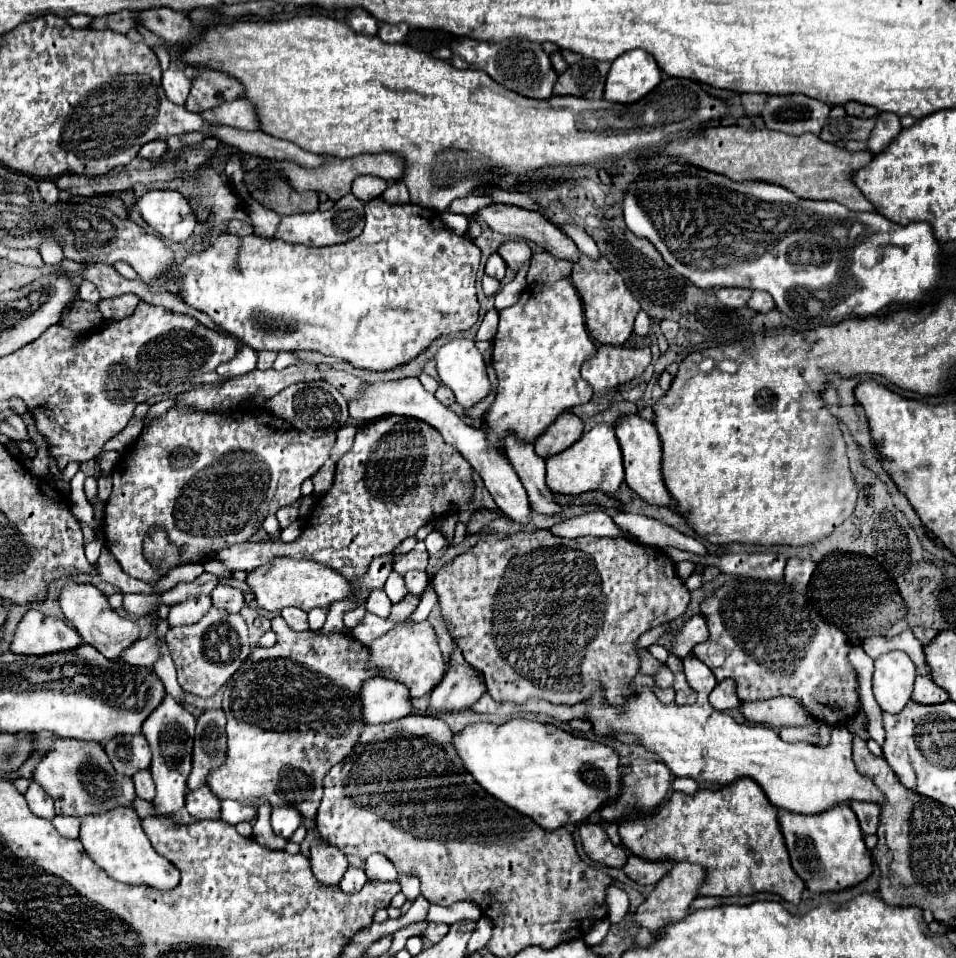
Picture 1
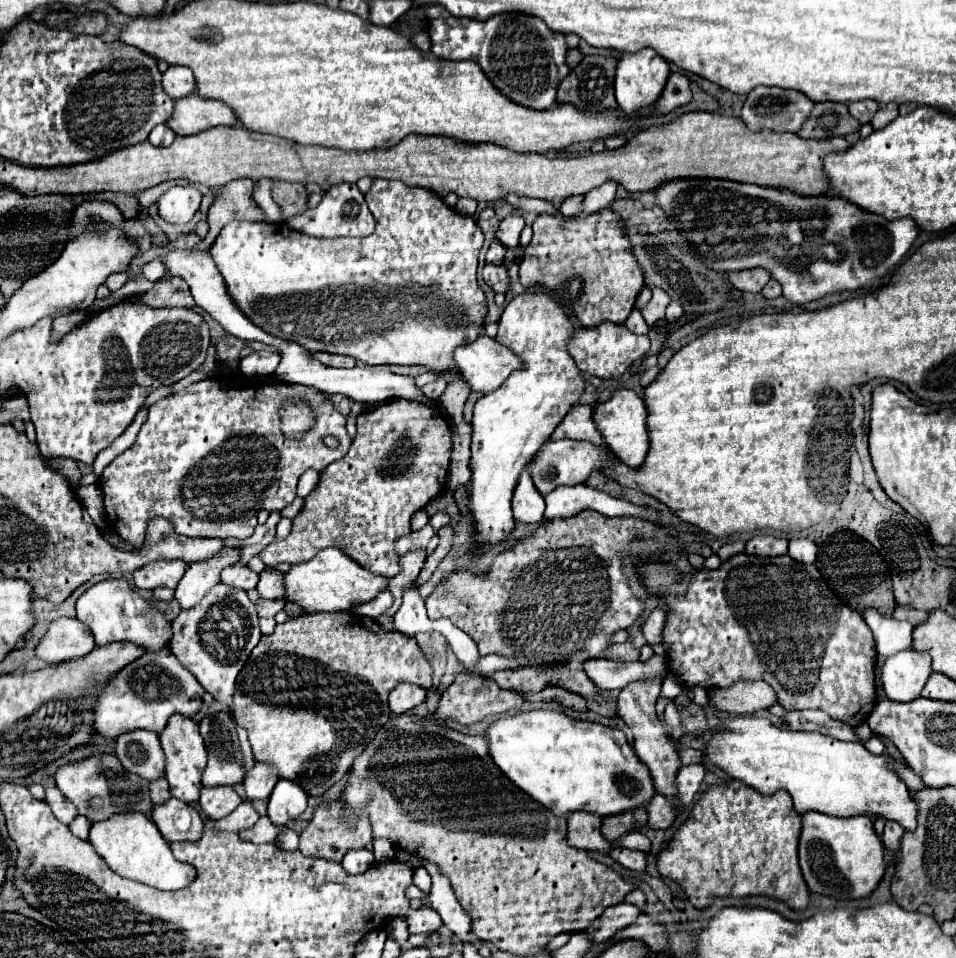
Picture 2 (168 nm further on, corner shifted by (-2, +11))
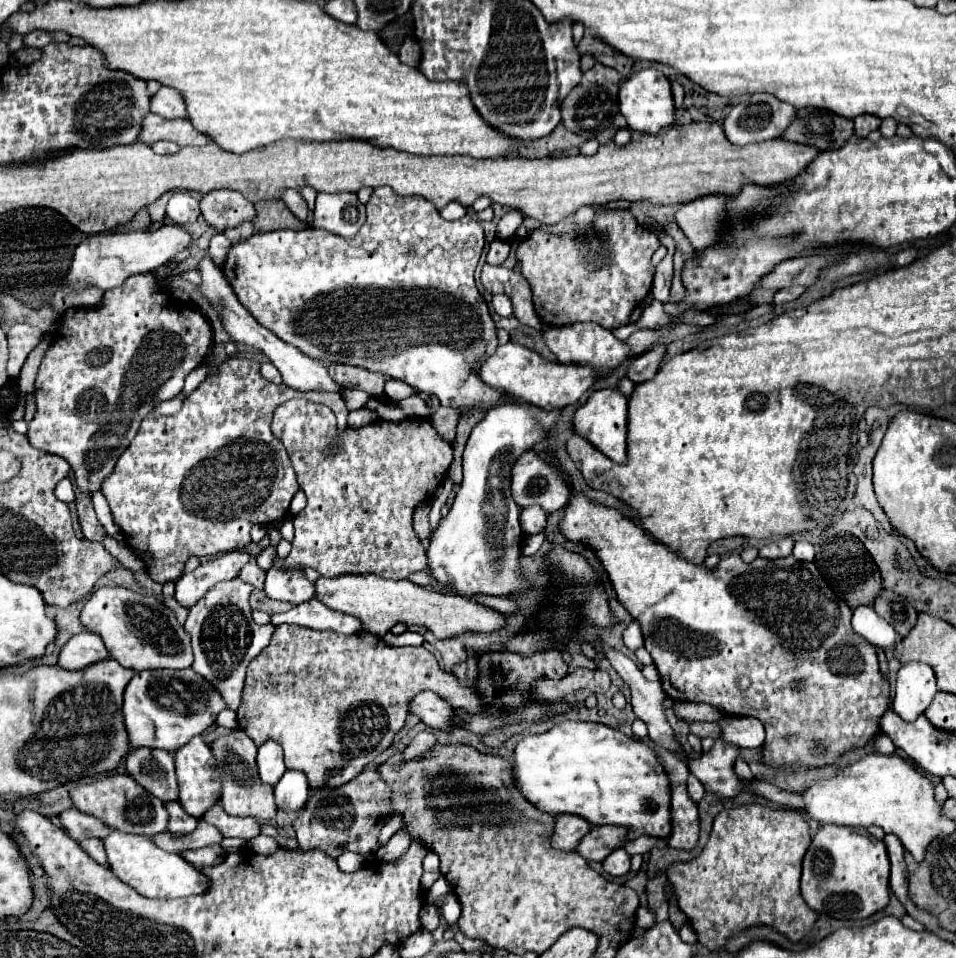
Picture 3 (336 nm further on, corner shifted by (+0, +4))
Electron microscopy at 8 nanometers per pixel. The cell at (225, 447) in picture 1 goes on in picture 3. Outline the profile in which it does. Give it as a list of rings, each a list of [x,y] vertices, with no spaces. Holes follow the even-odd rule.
[[[229,357],[221,367],[219,371],[213,375],[213,377],[207,377],[185,401],[183,401],[183,407],[179,413],[175,415],[147,415],[143,421],[141,421],[141,427],[133,439],[133,443],[123,451],[123,455],[119,457],[115,469],[111,475],[107,475],[103,479],[103,485],[101,485],[101,491],[111,507],[111,515],[113,515],[113,521],[121,527],[123,535],[125,535],[125,541],[131,545],[131,547],[137,547],[137,549],[143,549],[143,551],[149,551],[153,555],[153,562],[146,565],[147,573],[155,582],[164,584],[167,581],[175,581],[179,579],[181,571],[183,571],[183,565],[189,557],[197,555],[197,557],[203,557],[203,555],[217,555],[217,553],[227,553],[227,551],[235,551],[235,549],[243,549],[245,545],[251,543],[251,537],[249,537],[249,531],[255,523],[259,525],[269,525],[273,521],[279,521],[281,517],[287,515],[289,511],[289,503],[293,499],[293,495],[299,491],[299,483],[295,479],[295,469],[289,461],[289,455],[283,447],[283,443],[271,433],[271,417],[273,417],[273,411],[277,405],[293,399],[293,397],[303,397],[303,399],[309,399],[313,403],[321,403],[321,405],[327,405],[337,419],[337,429],[343,431],[347,429],[347,407],[345,407],[345,401],[341,395],[329,395],[329,393],[303,393],[303,391],[295,391],[291,387],[285,387],[283,383],[281,385],[273,385],[269,383],[267,379],[261,377],[261,373],[257,371],[259,363],[251,361],[251,359],[245,359],[245,357]]]

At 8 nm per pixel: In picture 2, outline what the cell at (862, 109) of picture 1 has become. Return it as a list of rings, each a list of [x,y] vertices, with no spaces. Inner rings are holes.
[[[861,100],[861,102],[851,102],[847,104],[849,106],[849,112],[853,118],[859,120],[859,124],[869,124],[875,116],[875,112],[879,110],[879,104],[875,100]]]

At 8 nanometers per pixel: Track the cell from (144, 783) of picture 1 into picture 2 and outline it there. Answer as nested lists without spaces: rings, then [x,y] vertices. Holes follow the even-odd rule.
[[[165,778],[149,782],[149,788],[151,788],[151,800],[153,800],[153,804],[165,804],[171,798],[169,784],[167,784]]]

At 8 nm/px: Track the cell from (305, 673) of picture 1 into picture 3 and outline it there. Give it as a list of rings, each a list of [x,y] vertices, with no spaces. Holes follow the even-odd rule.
[[[279,625],[271,643],[247,667],[237,723],[257,747],[269,739],[277,741],[285,753],[285,767],[303,771],[311,789],[341,787],[355,779],[367,763],[391,745],[395,733],[405,723],[409,699],[421,691],[433,691],[455,709],[463,707],[469,713],[485,713],[489,709],[481,695],[461,687],[455,675],[441,671],[437,659],[425,647],[391,647],[369,631],[341,635],[333,631]]]

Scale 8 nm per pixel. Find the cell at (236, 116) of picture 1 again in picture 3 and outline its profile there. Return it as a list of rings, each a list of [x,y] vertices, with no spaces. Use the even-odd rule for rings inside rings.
[[[149,113],[141,127],[141,141],[151,145],[159,139],[179,143],[179,147],[211,143],[211,137],[197,131],[187,117],[185,119],[161,119],[159,115]]]

